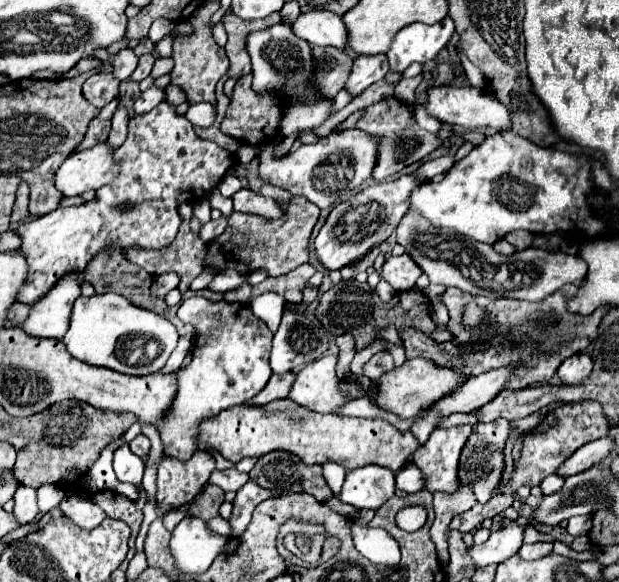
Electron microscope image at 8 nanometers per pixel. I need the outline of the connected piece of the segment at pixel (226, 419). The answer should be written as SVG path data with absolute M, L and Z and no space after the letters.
M290 398L274 400L266 406L240 404L226 408L216 418L206 418L200 422L196 442L200 448L220 452L234 464L246 456L262 456L272 450L286 450L300 456L302 462L310 466L334 460L346 470L378 464L390 468L392 472L398 472L408 460L412 460L412 454L418 448L418 442L410 432L400 432L386 420L320 414L290 402Z

